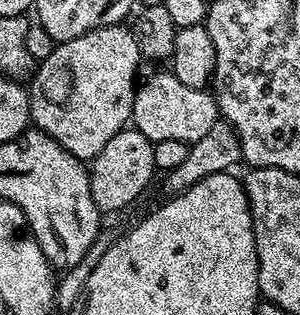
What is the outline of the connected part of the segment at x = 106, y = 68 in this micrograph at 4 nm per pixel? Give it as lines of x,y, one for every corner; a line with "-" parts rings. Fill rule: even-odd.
123,23
90,30
78,38
61,40
47,57
39,61
31,77
29,110
31,123
61,144
74,158
90,162
131,121
132,107
138,87
136,71
142,65
138,42
134,42
131,27

